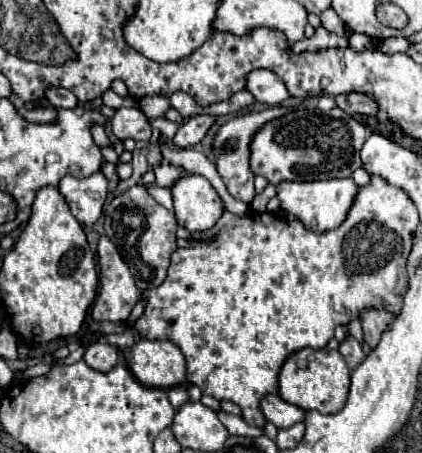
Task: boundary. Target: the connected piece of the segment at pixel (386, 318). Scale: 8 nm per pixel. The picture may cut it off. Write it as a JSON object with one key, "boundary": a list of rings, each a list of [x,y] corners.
{"boundary":[[[368,309],[362,313],[362,327],[364,327],[364,339],[370,349],[374,349],[380,343],[382,333],[386,333],[392,327],[394,315],[386,309]]]}

